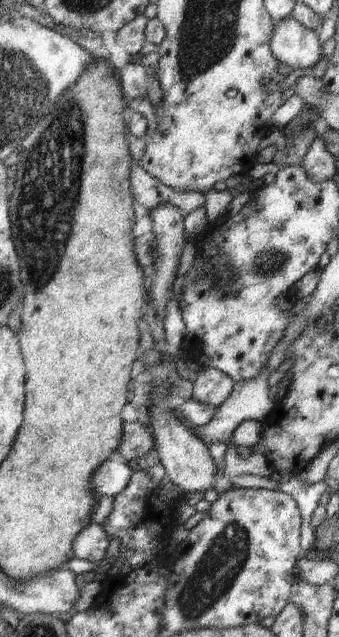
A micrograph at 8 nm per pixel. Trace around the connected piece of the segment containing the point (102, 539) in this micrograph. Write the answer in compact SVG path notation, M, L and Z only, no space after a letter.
M90 524L74 538L73 557L99 565L110 545L110 539L100 524Z

